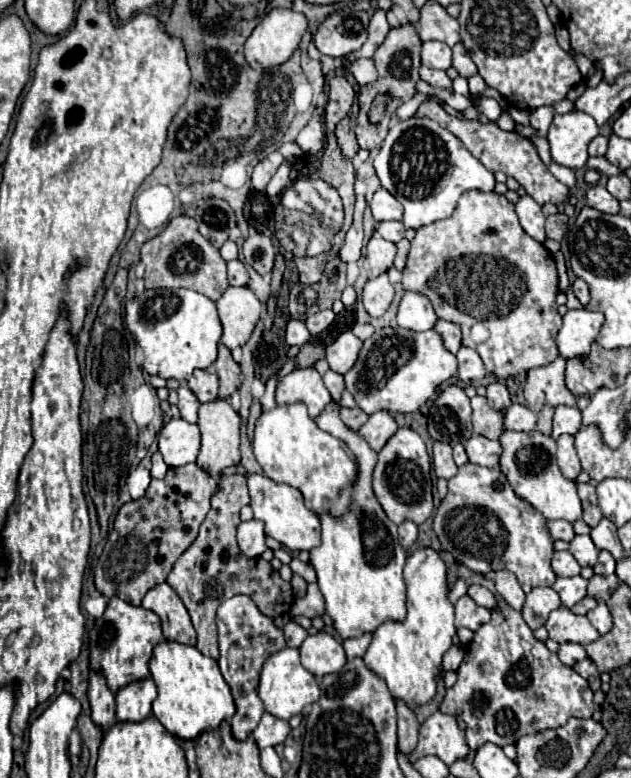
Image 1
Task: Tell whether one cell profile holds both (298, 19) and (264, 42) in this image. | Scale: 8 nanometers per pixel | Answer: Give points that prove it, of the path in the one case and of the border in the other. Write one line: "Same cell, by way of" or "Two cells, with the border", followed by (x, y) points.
Same cell, by way of (281, 31)

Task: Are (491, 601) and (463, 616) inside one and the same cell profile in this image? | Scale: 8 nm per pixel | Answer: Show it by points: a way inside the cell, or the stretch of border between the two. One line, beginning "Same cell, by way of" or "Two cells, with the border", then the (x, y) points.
Two cells, with the border (467, 595), (469, 595), (475, 601), (475, 604), (477, 604), (477, 606), (482, 606), (483, 608), (488, 608), (490, 611), (492, 611)

